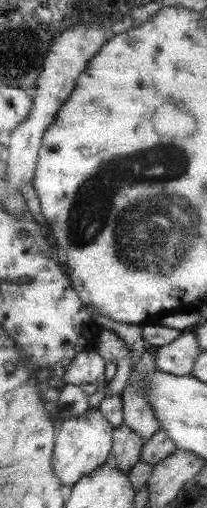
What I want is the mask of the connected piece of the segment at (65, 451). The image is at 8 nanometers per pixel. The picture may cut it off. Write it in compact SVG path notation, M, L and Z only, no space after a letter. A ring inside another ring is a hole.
M101 407L91 408L82 416L71 416L66 419L57 436L54 464L56 472L70 490L84 476L90 476L111 460L111 452L116 444L115 431L115 426Z

